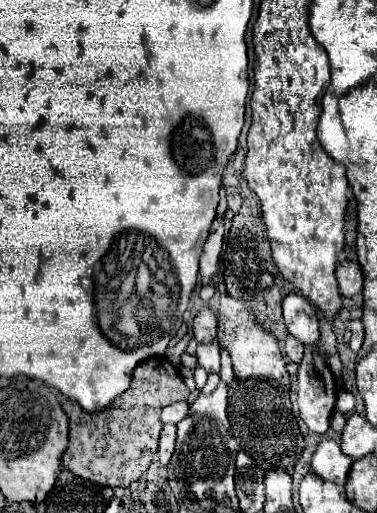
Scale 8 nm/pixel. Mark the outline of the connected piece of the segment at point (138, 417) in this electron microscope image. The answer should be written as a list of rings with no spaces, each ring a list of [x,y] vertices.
[[[163,355],[151,357],[139,363],[133,371],[133,381],[129,389],[119,395],[111,405],[101,411],[87,413],[75,401],[65,399],[61,403],[69,417],[69,445],[61,455],[61,463],[73,475],[89,479],[107,487],[129,487],[137,481],[143,471],[147,471],[161,433],[161,411],[163,407],[189,399],[189,389],[185,387],[179,371]]]

